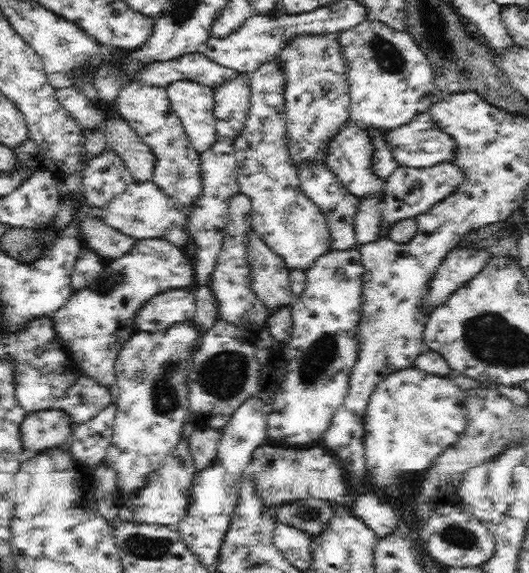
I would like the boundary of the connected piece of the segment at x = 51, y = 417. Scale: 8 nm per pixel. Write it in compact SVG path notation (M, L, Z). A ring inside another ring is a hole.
M66 410L29 412L21 428L24 449L28 452L53 448L69 451L75 423L79 424Z

